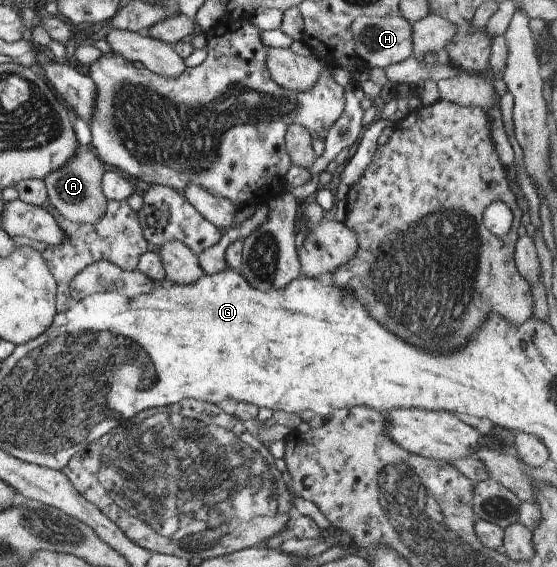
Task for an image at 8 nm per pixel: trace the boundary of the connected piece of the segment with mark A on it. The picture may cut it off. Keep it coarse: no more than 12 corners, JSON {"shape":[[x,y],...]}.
{"shape":[[90,146],[43,179],[51,207],[96,223],[106,168]]}

